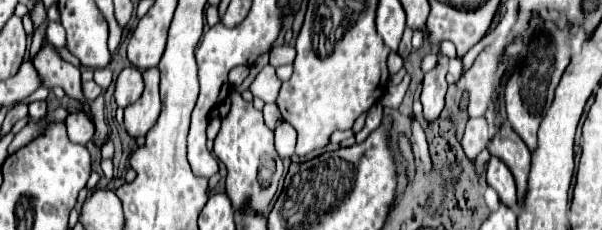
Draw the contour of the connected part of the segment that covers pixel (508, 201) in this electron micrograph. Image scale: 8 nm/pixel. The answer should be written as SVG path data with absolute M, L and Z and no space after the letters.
M489 157L487 161L487 183L499 193L499 199L507 205L507 207L517 207L517 195L515 195L515 179L509 171L509 167L497 159L497 157Z

